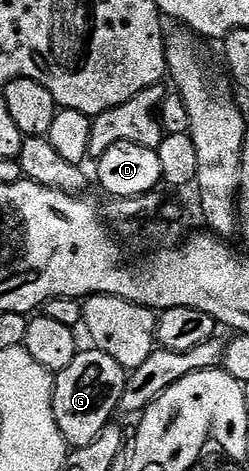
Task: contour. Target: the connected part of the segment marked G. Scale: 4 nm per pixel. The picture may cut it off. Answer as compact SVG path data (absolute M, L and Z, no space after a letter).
M95 348L87 349L77 352L68 367L55 375L52 388L54 420L72 448L95 446L101 441L100 433L107 428L112 413L115 415L119 411L128 379L122 364L118 364L114 356L106 356L106 352Z

